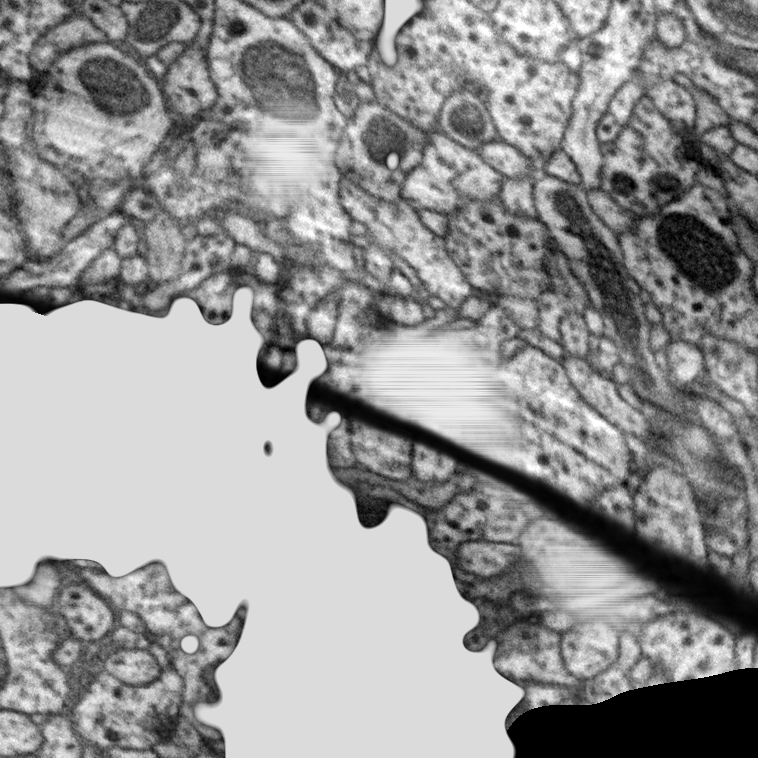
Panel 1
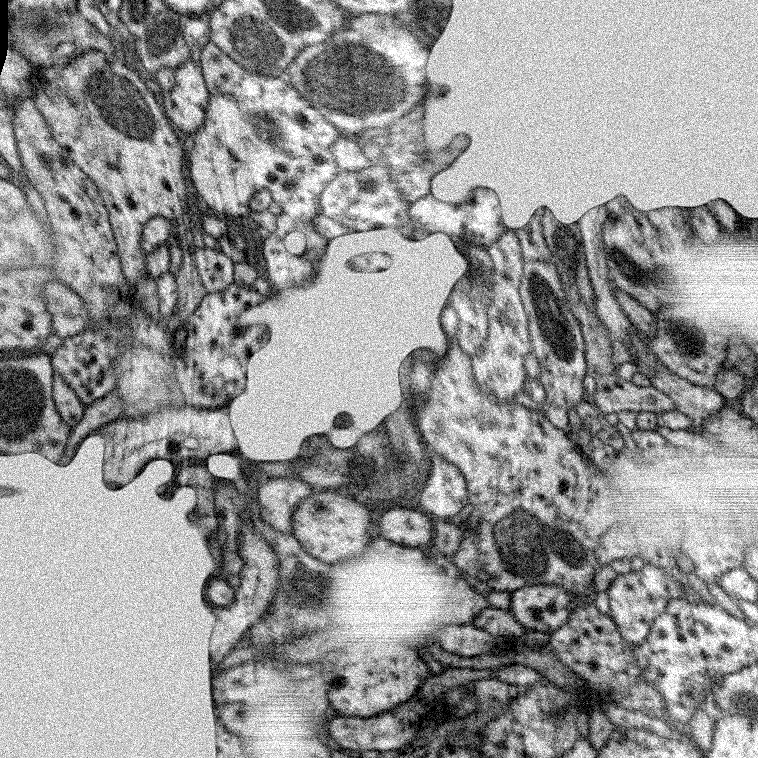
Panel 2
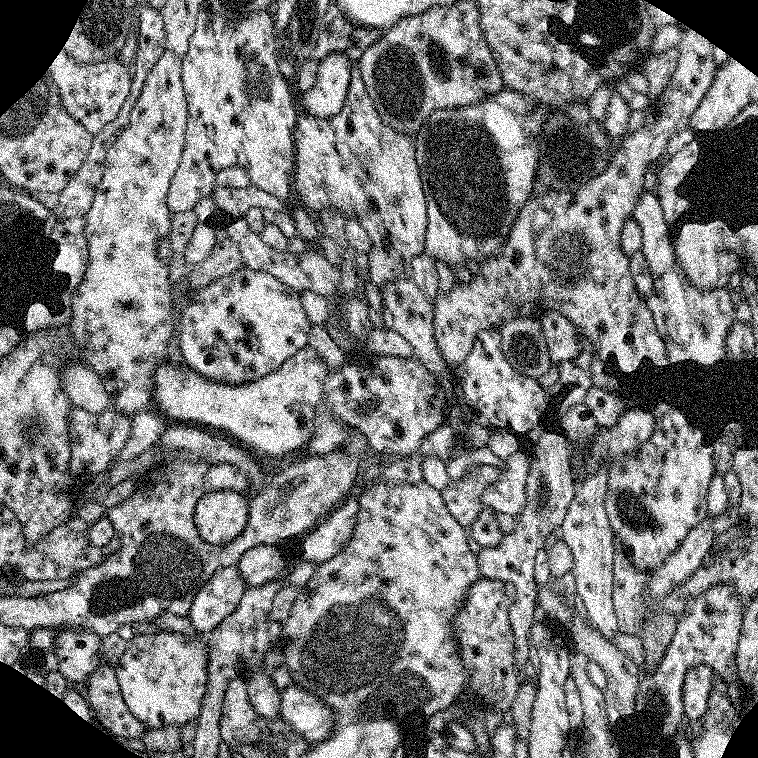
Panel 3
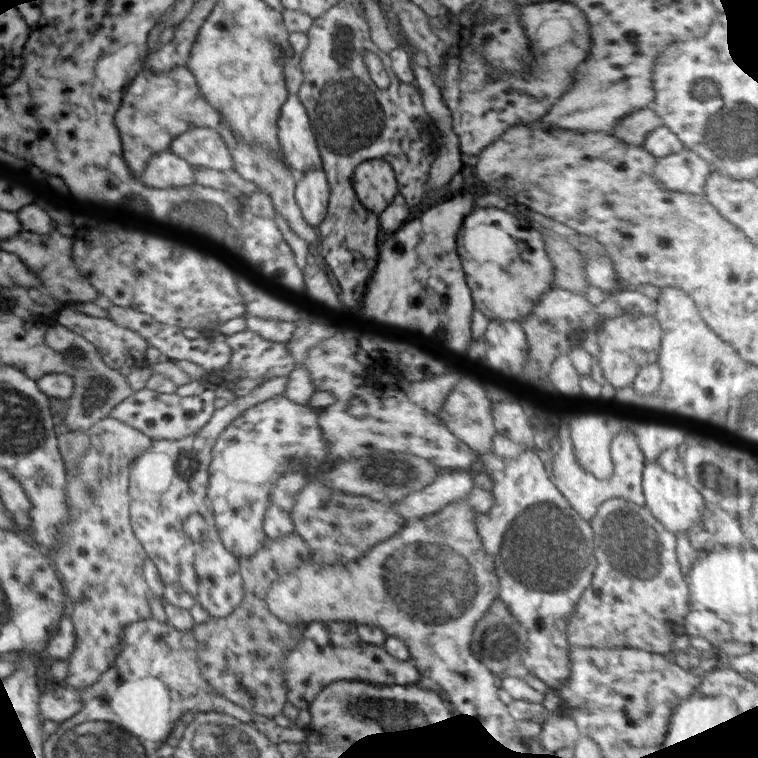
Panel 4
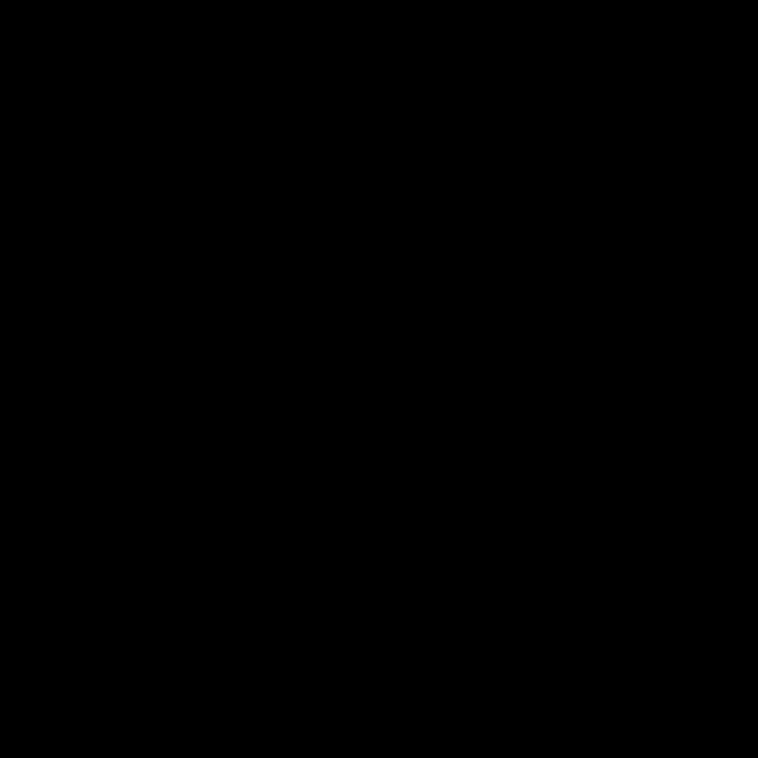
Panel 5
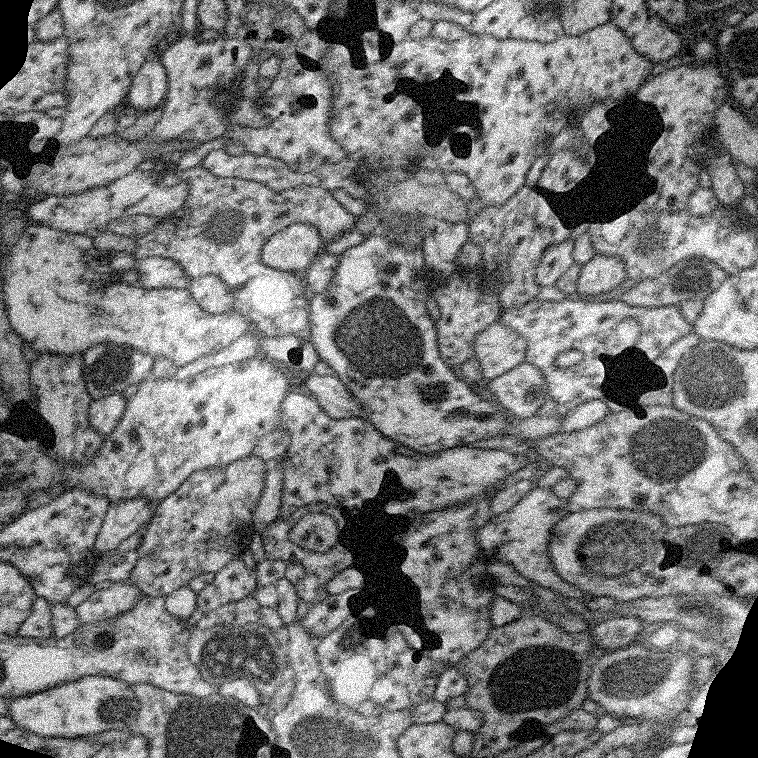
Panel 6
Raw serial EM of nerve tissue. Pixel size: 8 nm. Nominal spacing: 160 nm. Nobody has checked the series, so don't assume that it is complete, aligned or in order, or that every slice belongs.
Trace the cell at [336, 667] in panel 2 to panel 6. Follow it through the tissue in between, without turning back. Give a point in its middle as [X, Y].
[60, 293]

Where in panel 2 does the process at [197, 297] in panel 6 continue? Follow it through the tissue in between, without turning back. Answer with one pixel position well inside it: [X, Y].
[402, 526]

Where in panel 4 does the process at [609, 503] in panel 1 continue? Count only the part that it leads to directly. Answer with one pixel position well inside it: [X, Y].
[168, 169]

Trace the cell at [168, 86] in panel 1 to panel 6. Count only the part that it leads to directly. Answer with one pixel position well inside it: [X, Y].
[745, 315]

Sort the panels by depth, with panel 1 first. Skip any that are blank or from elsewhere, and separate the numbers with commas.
1, 2, 3, 4, 6

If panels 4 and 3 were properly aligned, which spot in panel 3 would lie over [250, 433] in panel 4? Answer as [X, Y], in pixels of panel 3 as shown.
[562, 470]

